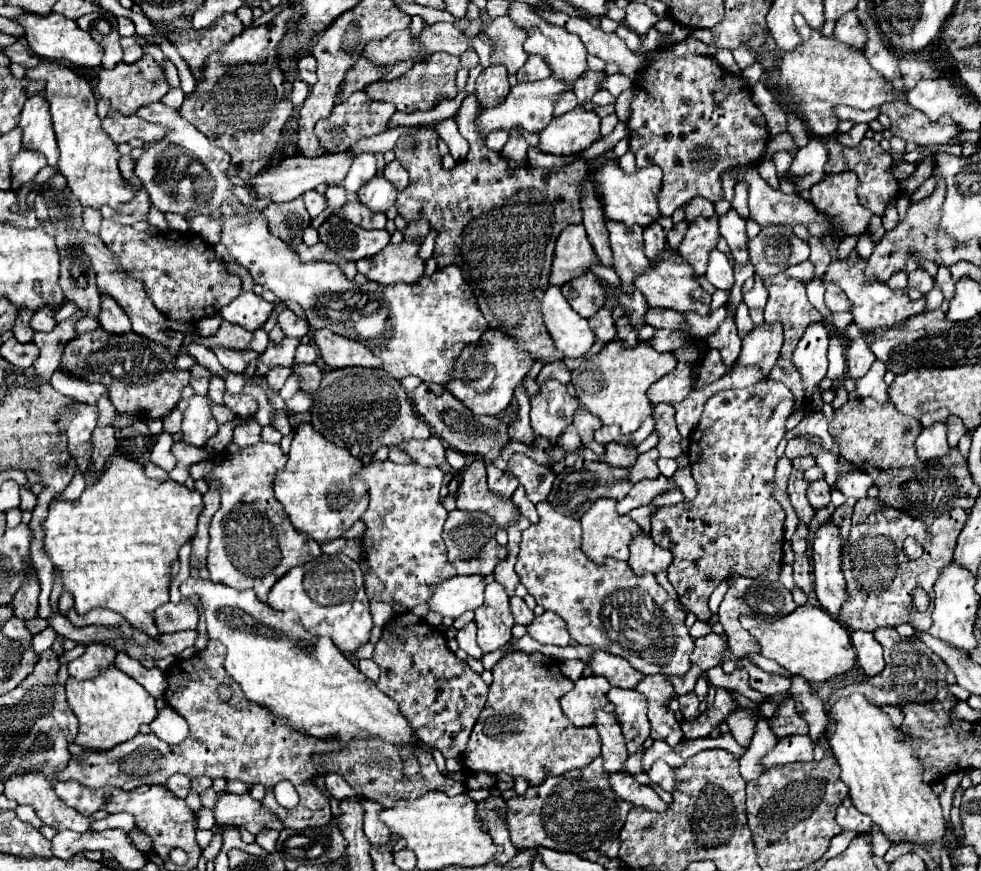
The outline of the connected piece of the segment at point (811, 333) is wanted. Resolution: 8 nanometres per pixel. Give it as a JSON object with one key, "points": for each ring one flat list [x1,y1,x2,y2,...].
{"points":[[819,321,807,327,797,349,793,351,795,369,801,373,803,385,807,385,805,395,813,403,813,409,817,411,823,409,819,383,827,373,827,347,829,347,827,323]]}

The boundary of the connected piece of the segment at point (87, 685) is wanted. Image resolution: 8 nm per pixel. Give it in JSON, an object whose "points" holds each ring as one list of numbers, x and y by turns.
{"points":[[109,665,107,671,101,671,93,679,79,681,69,677,65,689,69,705,79,719,79,733,75,737,75,743,83,749,105,751,119,743,125,743,139,733,141,725,149,725,157,717,155,697,115,665]]}

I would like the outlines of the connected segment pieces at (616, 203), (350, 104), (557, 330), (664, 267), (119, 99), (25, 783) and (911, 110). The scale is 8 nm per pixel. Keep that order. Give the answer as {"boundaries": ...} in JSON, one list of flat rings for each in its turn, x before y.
{"boundaries":[[[605,161,595,169,595,183,599,187,601,199,603,199,603,209,607,219,619,221,625,225,653,225,661,213,657,207,657,195,661,191,661,169,657,165,651,165,647,169,637,169,633,175,625,175,621,167,615,161]],[[365,91,353,93,345,103,337,105,333,109,333,115,329,119,319,121,317,125,317,133,321,139,321,145,327,153,339,153,339,151,347,151,349,145,353,145,355,141,363,139,363,137,371,137,371,135,379,135,385,125,389,123,391,115,397,111,397,107,393,103,383,103,383,101,373,101,367,97]],[[551,285,543,295,541,303,545,325,551,333,555,345,565,353,565,357,583,357,595,343,595,333,591,331,587,319,571,309,561,289]],[[663,251,659,263,651,263,651,267,635,279,635,287,647,297,647,303,651,307,673,309,679,313,697,313,697,315,707,315,711,311,709,307,711,295,699,285,693,267,667,251]],[[143,55,137,63,127,65,121,61,113,69,101,69,97,89,101,97,107,97,111,101,113,109,121,111,123,115,133,115,139,107,159,101,169,91,169,83,165,79,163,67,151,55]],[[23,773,5,781,5,795,9,799,15,799,19,805,35,807,41,821,57,831,71,829,85,833,91,829,91,817,83,817,81,813,59,801,43,773]],[[895,101,887,105,887,117,891,119,893,135,903,137,905,141,915,141,917,145,947,145,957,141,957,145,961,145,961,129,949,115,931,121,915,107]]]}

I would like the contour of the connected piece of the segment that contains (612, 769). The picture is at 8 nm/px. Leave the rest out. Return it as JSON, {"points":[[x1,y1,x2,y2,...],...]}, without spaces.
{"points":[[601,709,597,713,595,727,599,729,603,741,603,753,601,753,601,757,605,757,603,767,607,769,607,773,623,773,625,771,623,765,627,761,627,745,619,719,615,717,615,713,607,713]]}

